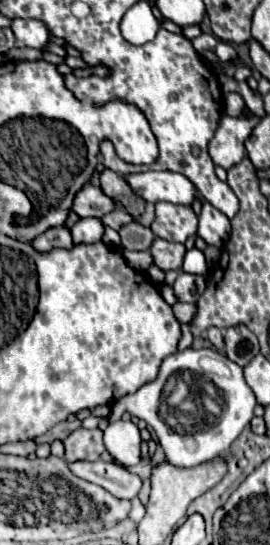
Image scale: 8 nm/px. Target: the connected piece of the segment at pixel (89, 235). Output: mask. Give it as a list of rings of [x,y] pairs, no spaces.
[[[80,218],[70,232],[74,242],[98,242],[104,236],[104,224],[100,218]]]

